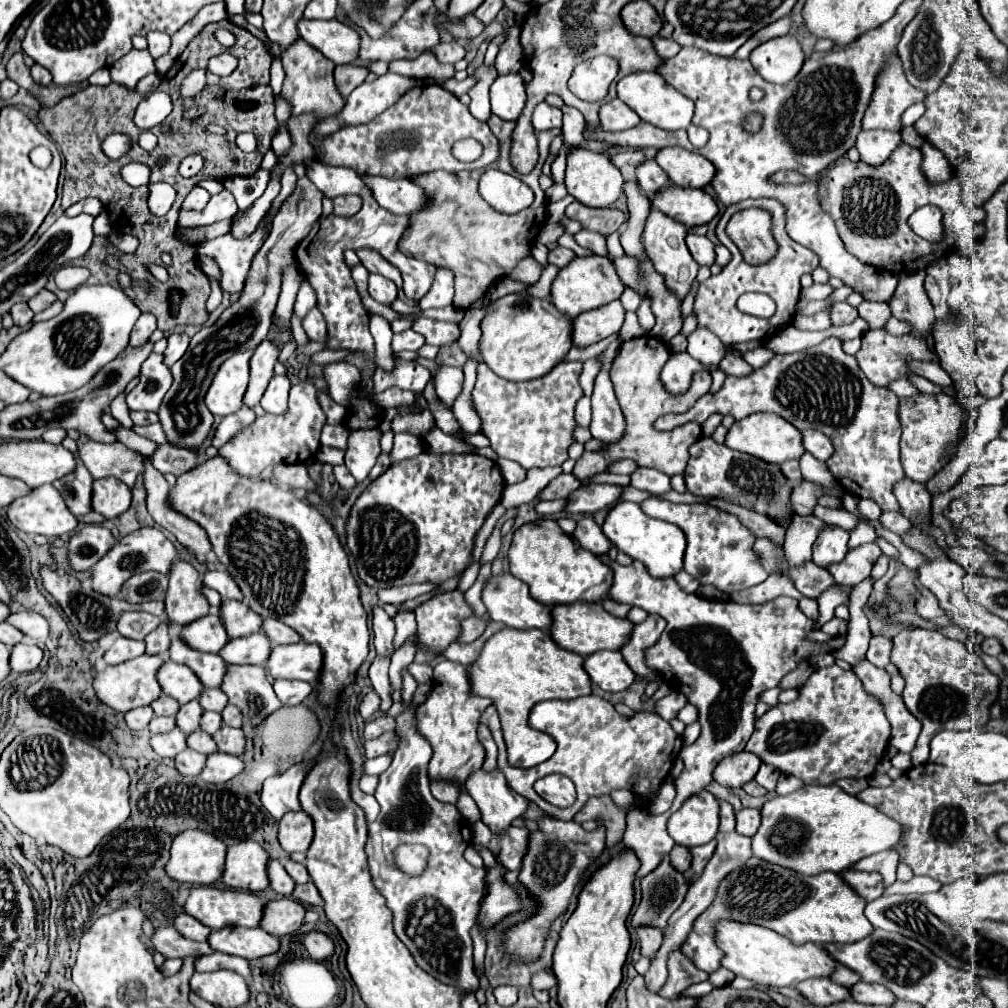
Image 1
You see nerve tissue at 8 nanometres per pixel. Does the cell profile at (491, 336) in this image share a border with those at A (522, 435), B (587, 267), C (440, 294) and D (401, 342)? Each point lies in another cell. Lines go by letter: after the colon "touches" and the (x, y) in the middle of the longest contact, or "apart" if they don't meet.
A: touches (516, 380)
B: touches (558, 310)
C: apart
D: apart

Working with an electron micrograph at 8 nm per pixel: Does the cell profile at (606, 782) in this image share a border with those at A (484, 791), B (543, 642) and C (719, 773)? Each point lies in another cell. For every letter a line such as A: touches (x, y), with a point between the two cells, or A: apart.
A: touches (511, 787)
B: touches (533, 730)
C: apart

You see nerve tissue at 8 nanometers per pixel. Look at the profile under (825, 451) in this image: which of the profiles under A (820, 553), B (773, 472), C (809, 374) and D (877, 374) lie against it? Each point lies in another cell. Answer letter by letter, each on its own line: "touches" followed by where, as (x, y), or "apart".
A: apart
B: apart
C: touches (824, 435)
D: apart

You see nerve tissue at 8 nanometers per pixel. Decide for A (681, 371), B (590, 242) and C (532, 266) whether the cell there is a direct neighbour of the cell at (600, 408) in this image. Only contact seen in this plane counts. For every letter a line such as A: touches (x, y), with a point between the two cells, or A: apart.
A: apart
B: apart
C: apart

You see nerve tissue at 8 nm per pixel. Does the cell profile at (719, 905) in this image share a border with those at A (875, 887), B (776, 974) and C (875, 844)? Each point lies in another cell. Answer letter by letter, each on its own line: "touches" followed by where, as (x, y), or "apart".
A: touches (852, 888)
B: touches (760, 925)
C: touches (793, 869)

